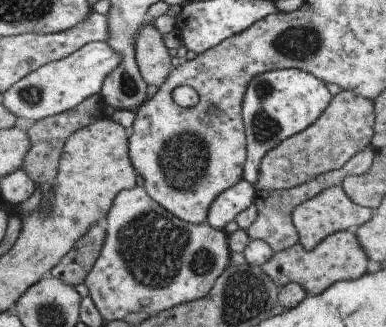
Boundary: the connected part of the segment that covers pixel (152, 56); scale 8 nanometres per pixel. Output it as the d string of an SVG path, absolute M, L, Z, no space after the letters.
M147 21L136 40L136 60L147 85L160 89L172 76L174 69L163 36L150 22Z

